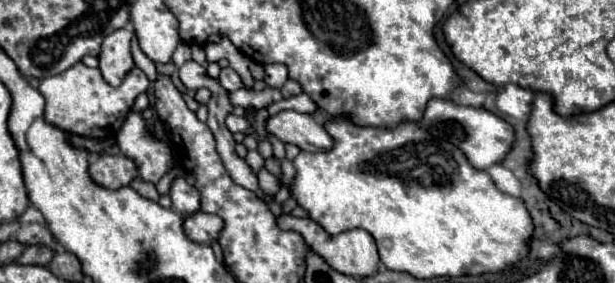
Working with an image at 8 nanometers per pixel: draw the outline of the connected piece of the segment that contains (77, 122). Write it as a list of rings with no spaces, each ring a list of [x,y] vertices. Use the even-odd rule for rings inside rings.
[[[83,63],[71,69],[47,77],[39,83],[39,93],[45,97],[45,121],[67,133],[77,133],[81,137],[109,139],[121,129],[131,105],[139,93],[149,87],[149,79],[141,69],[131,69],[119,87],[111,87],[99,69],[89,69]]]

